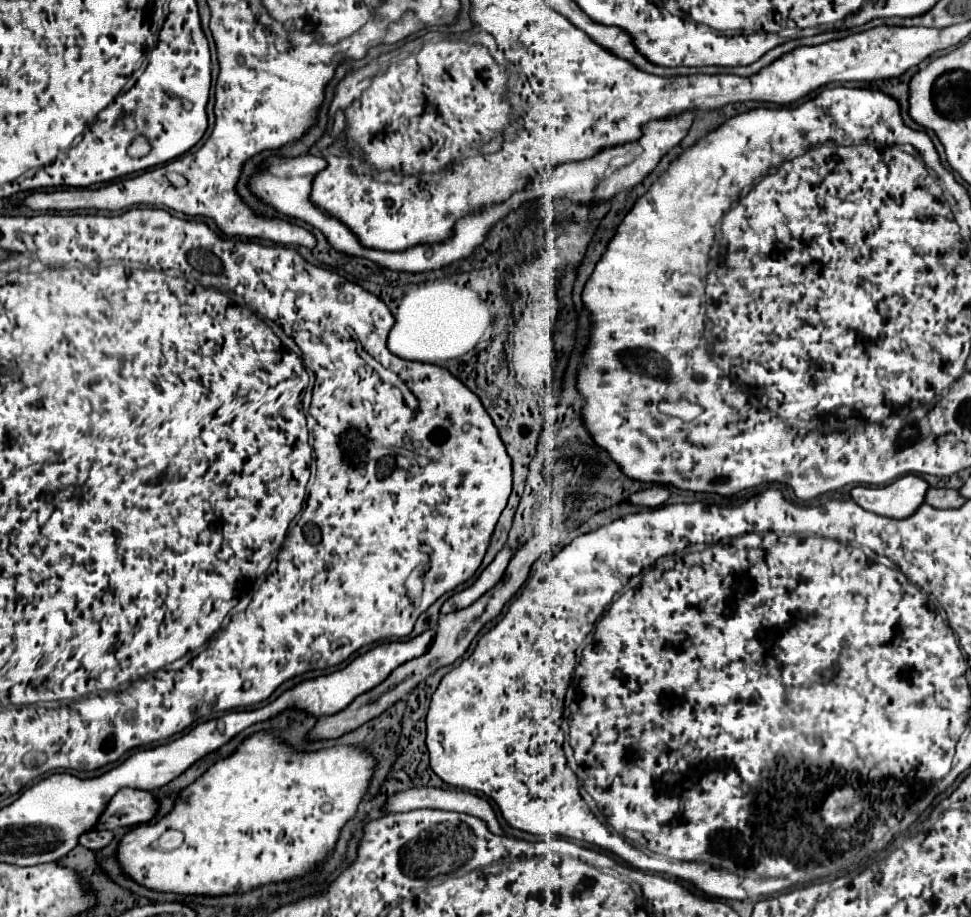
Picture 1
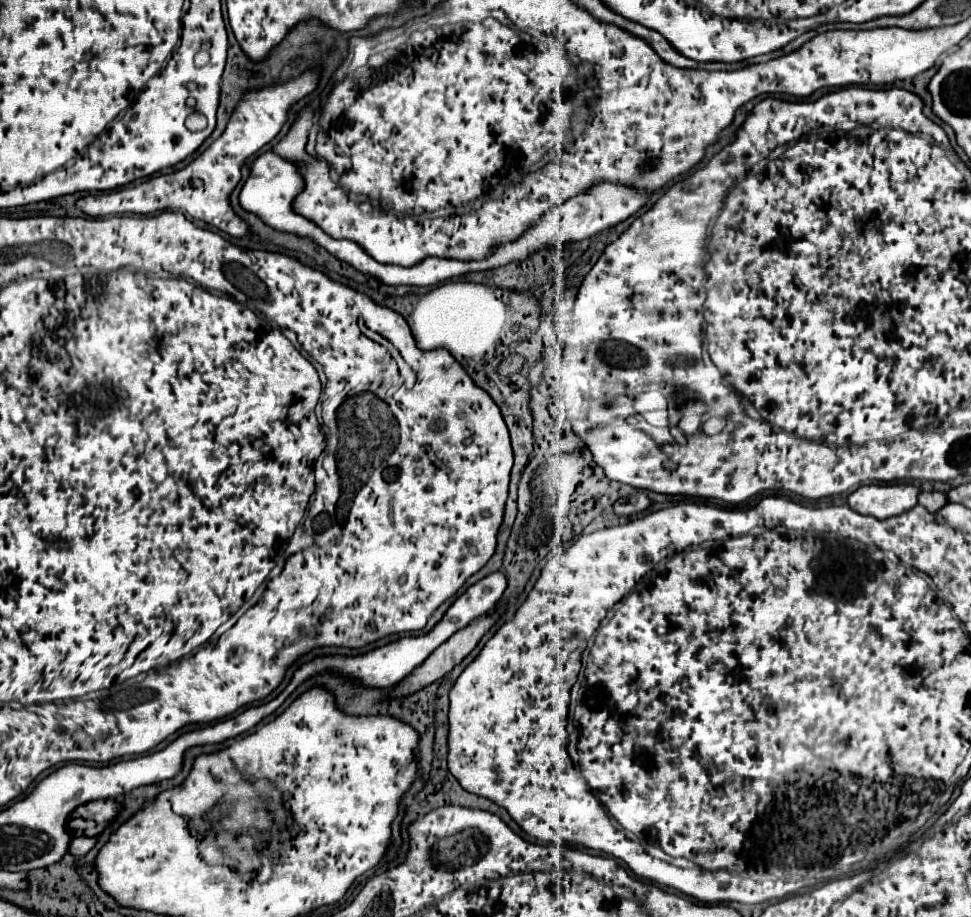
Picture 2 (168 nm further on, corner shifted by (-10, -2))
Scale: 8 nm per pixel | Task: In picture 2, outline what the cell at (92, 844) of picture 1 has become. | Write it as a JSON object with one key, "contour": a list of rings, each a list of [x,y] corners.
{"contour":[[[85,836],[73,838],[73,840],[71,840],[71,846],[69,846],[69,852],[71,852],[73,856],[85,856],[95,844],[97,844],[97,838],[85,838]]]}

